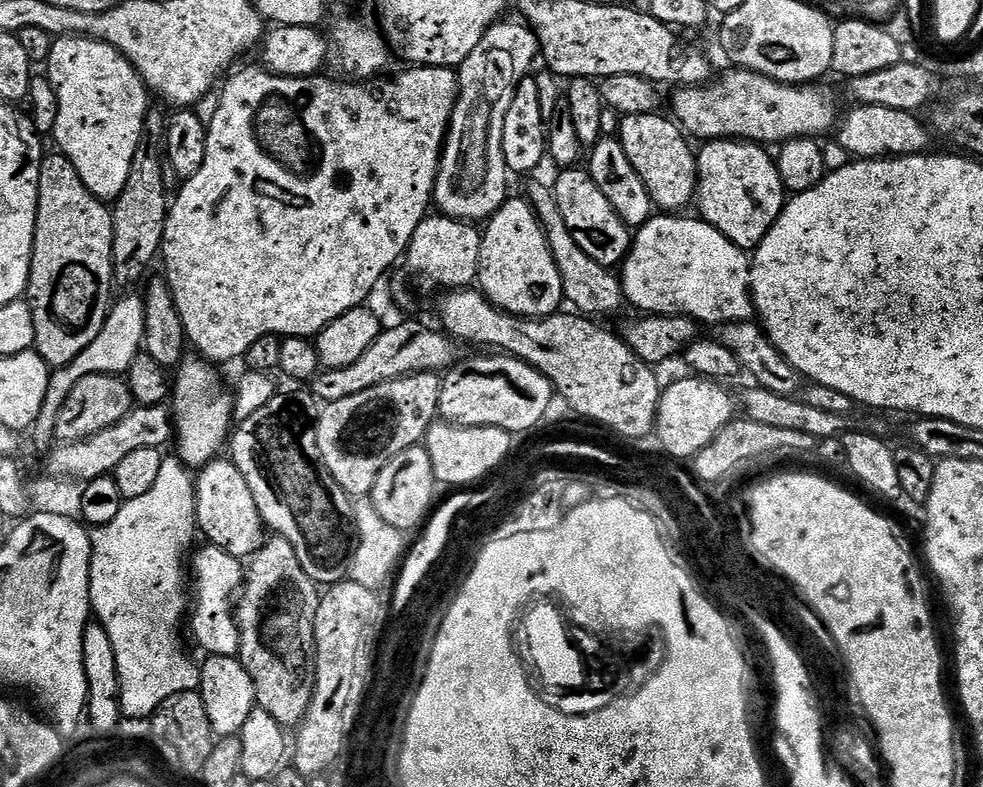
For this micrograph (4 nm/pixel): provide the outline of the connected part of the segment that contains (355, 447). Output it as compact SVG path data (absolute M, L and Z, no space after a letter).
M419 372L323 405L316 427L318 450L322 450L334 482L338 482L349 497L371 497L374 482L378 482L378 474L382 474L386 462L398 458L402 450L417 447L428 435L429 428L438 420L441 383L437 373Z

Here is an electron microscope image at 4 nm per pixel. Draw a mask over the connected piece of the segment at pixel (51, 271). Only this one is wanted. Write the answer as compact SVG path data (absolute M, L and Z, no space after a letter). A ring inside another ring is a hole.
M62 154L45 155L38 178L36 233L26 299L34 314L35 351L53 369L74 362L106 322L114 303L112 209L78 178Z

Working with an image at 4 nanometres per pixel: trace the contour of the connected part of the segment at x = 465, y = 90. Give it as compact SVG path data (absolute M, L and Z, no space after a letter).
M508 19L493 24L458 69L460 94L444 138L434 193L435 207L456 220L487 221L510 196L502 130L506 126L506 110L510 110L518 86L529 79L528 71L538 60L540 42L527 23Z

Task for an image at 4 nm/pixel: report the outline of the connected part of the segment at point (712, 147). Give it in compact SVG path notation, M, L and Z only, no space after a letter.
M709 140L703 147L696 157L699 215L706 223L726 234L726 238L733 240L738 247L745 250L755 249L764 241L776 219L784 213L786 203L786 189L780 171L776 169L773 153L768 153L771 151L767 147L742 140Z

